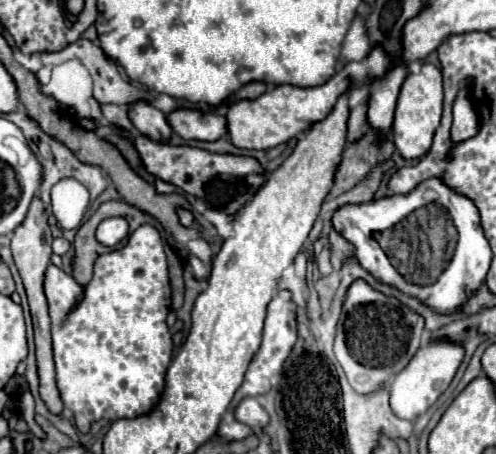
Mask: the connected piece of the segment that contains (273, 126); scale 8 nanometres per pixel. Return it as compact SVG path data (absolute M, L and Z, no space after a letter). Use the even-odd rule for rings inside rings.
M375 47L361 63L345 63L339 71L319 87L293 87L293 85L277 85L273 91L259 95L257 99L239 99L229 105L225 115L227 119L227 135L229 141L239 149L271 149L279 143L289 141L291 137L309 129L311 123L325 119L337 97L347 91L355 83L369 83L373 77L379 77L389 69L389 57L381 47Z

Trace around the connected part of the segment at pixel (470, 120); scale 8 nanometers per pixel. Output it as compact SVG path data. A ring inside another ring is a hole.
M461 89L455 105L453 105L453 127L451 127L451 139L453 143L463 143L465 139L475 137L479 131L479 117L473 109L473 103L469 101L469 91Z

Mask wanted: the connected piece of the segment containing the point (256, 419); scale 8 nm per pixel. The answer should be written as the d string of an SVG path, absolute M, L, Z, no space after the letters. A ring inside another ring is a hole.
M245 397L245 399L241 399L241 401L237 403L233 415L235 415L237 421L241 421L241 423L245 423L245 425L249 425L249 427L257 427L257 425L263 427L263 425L267 425L267 421L269 421L269 415L263 411L263 407L257 403L255 397Z

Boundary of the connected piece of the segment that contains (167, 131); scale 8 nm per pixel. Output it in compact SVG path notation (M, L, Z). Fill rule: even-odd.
M143 99L129 105L129 119L139 129L139 133L145 137L151 137L151 139L163 141L163 143L167 143L171 137L171 127L167 123L165 113L151 107Z

